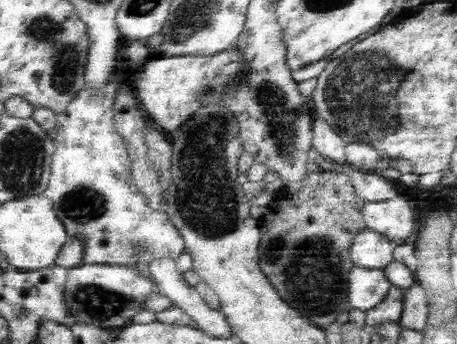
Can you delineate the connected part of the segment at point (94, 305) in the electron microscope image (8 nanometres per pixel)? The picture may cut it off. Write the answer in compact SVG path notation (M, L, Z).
M80 264L65 268L60 301L66 313L79 322L110 328L128 324L134 315L142 311L142 303L152 291L156 291L154 282L135 275L125 267Z

